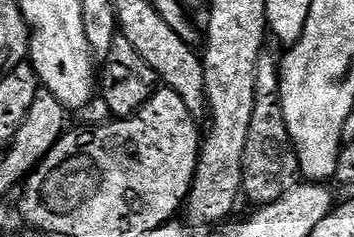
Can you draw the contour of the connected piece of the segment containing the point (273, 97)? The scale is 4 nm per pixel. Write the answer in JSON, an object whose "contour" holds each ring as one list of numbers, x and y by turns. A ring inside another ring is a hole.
{"contour":[[270,51,258,57,254,72,254,102,252,123,248,123,248,143,244,147,242,160,242,193,255,206,271,205,283,197,292,186,299,184,298,156,292,139,288,135,288,123,284,123,282,96,280,95,280,65]]}

